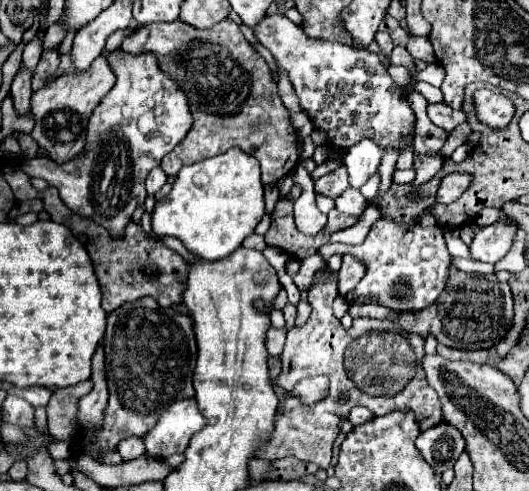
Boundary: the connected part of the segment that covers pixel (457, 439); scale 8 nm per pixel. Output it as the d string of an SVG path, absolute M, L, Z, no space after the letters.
M440 423L418 435L416 449L430 467L442 473L450 469L454 459L458 459L458 455L464 451L464 437L450 423Z

